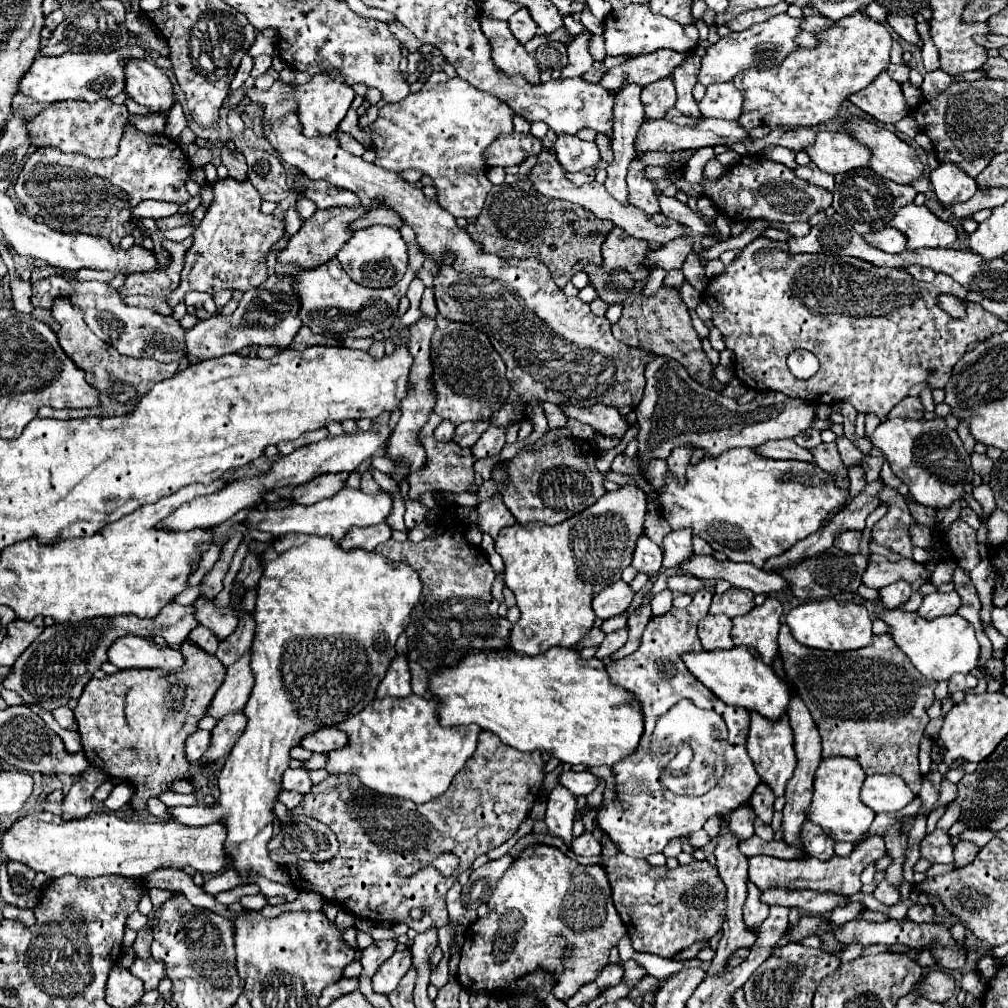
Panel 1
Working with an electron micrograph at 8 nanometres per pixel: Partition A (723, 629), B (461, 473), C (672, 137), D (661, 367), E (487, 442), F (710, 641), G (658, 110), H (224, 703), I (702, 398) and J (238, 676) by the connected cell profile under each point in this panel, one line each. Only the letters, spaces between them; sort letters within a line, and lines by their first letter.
A F
B
C
D I
E
G
H J

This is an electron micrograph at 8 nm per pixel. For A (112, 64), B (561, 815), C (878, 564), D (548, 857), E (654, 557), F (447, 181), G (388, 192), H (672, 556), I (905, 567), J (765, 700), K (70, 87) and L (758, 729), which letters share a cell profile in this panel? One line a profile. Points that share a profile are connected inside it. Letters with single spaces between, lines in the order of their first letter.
A K
B
C I
D
E
F
G
H
J
L

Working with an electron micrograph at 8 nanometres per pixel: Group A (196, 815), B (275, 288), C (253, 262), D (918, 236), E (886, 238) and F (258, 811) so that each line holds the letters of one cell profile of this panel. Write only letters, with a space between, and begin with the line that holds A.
A F
B
C
D
E

